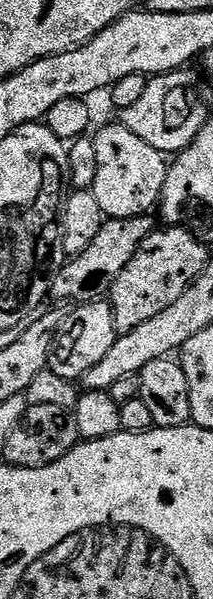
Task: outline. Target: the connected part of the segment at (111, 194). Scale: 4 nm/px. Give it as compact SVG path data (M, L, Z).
M121 124L106 126L99 134L93 135L96 144L96 180L93 192L106 218L136 218L150 212L159 205L166 171L168 169L167 155L162 154L152 144L144 144L136 132L128 132L128 128Z

